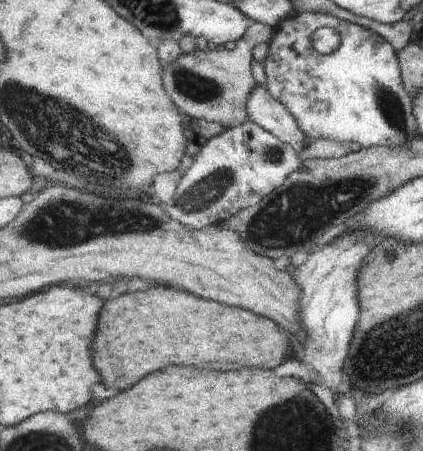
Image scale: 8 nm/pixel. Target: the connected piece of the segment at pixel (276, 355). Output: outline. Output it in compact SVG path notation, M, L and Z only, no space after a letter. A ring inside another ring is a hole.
M152 287L146 293L122 295L104 303L98 319L98 331L94 337L92 359L94 367L102 375L102 383L108 389L130 389L142 377L160 371L170 365L198 365L200 369L210 371L240 371L244 367L258 369L276 369L286 359L292 357L292 345L280 327L266 317L260 317L252 311L240 307L228 307L216 301L198 299L192 293L176 291L168 287Z

